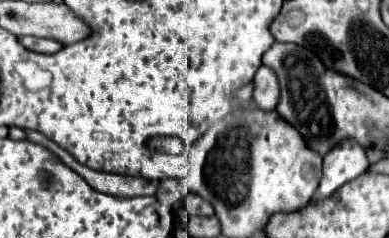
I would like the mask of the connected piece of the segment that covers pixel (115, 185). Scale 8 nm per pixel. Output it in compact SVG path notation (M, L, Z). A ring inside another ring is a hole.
M26 131L28 139L46 147L50 153L54 153L64 165L68 165L70 169L74 169L78 175L82 175L86 179L86 183L90 187L94 187L96 191L114 195L114 197L140 197L140 195L154 195L158 189L158 181L148 181L148 179L140 179L140 177L124 177L124 175L110 175L110 173L102 173L102 171L94 171L90 167L82 167L74 157L70 157L70 153L66 153L62 147L58 147L54 141L50 141L48 137L44 137L38 131Z

